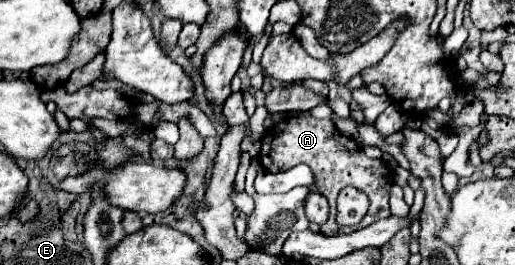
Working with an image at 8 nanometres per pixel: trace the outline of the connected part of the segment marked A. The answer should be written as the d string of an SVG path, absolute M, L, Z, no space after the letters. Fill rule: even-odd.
M312 116L282 118L262 138L262 152L260 152L259 158L262 166L270 172L282 172L282 170L288 170L288 168L296 166L298 162L304 162L312 168L312 172L316 176L316 184L318 186L328 186L328 196L326 198L330 202L330 216L328 216L328 222L322 224L322 228L320 228L320 232L324 236L338 234L338 232L330 232L330 230L352 232L356 228L368 226L370 222L376 222L380 218L390 216L388 192L394 184L394 172L382 160L368 158L362 152L362 148L358 146L356 140L352 140L352 138L348 138L348 136L344 136L336 130L336 126L332 124L330 118L324 118L324 120L318 120L318 118L312 118ZM346 186L354 186L358 190L364 190L370 198L370 210L366 214L366 222L360 222L358 226L340 226L334 218L334 190L342 190Z

